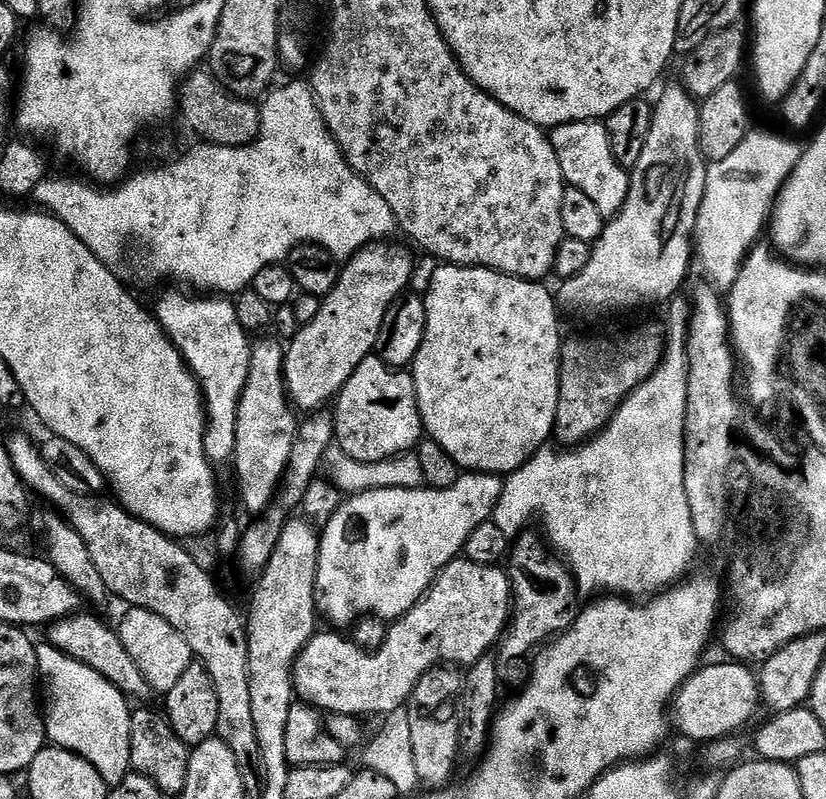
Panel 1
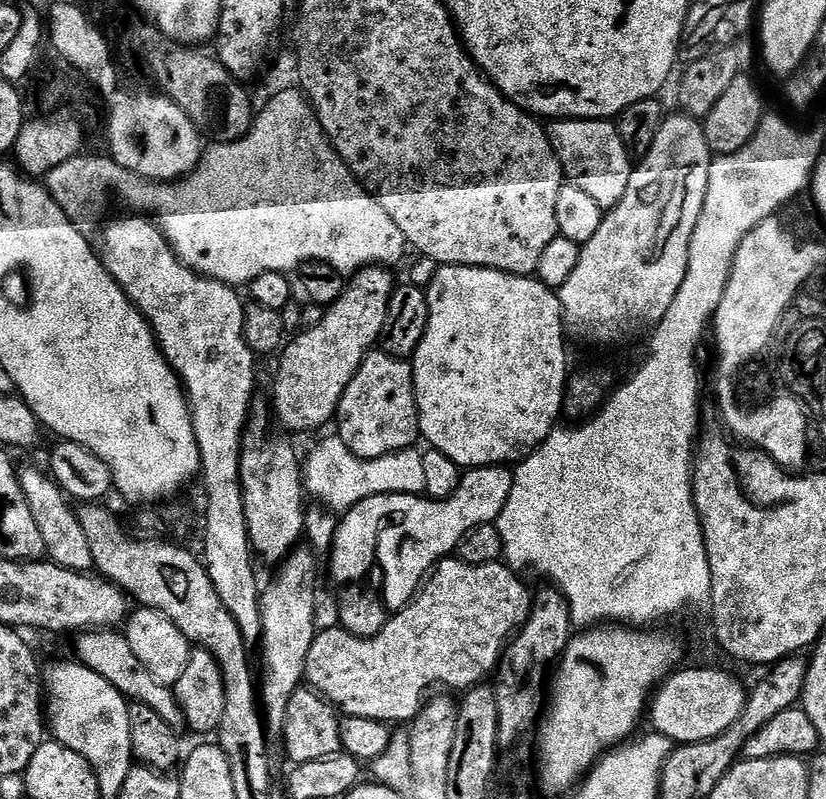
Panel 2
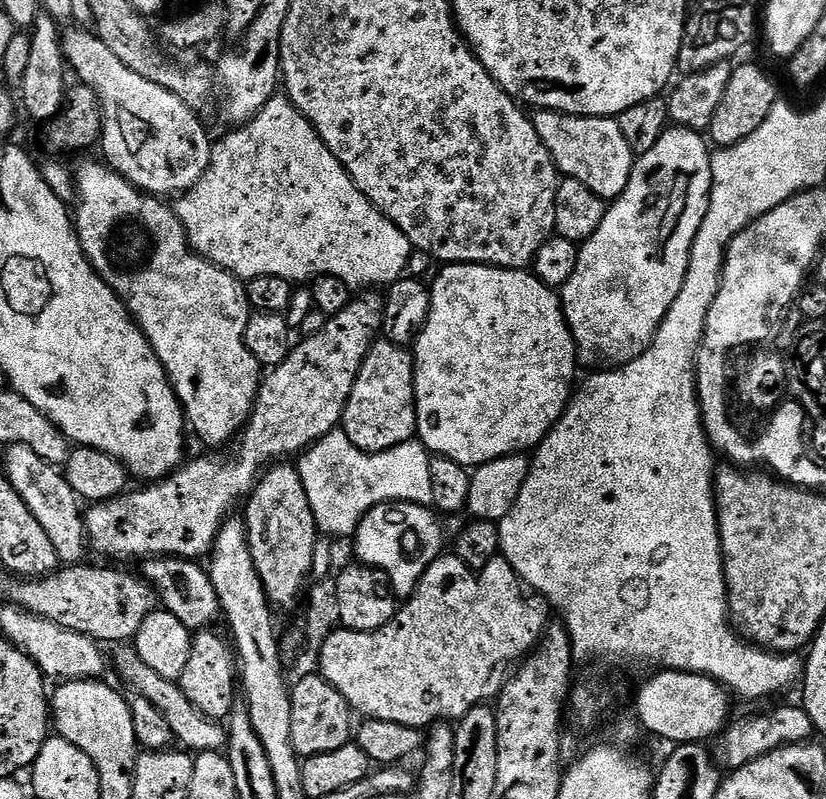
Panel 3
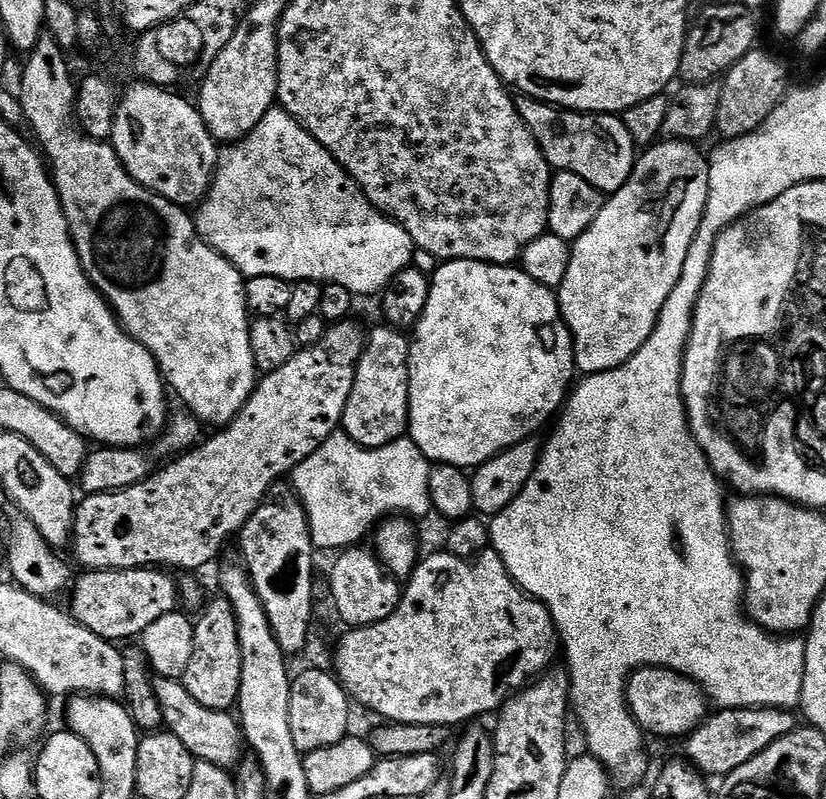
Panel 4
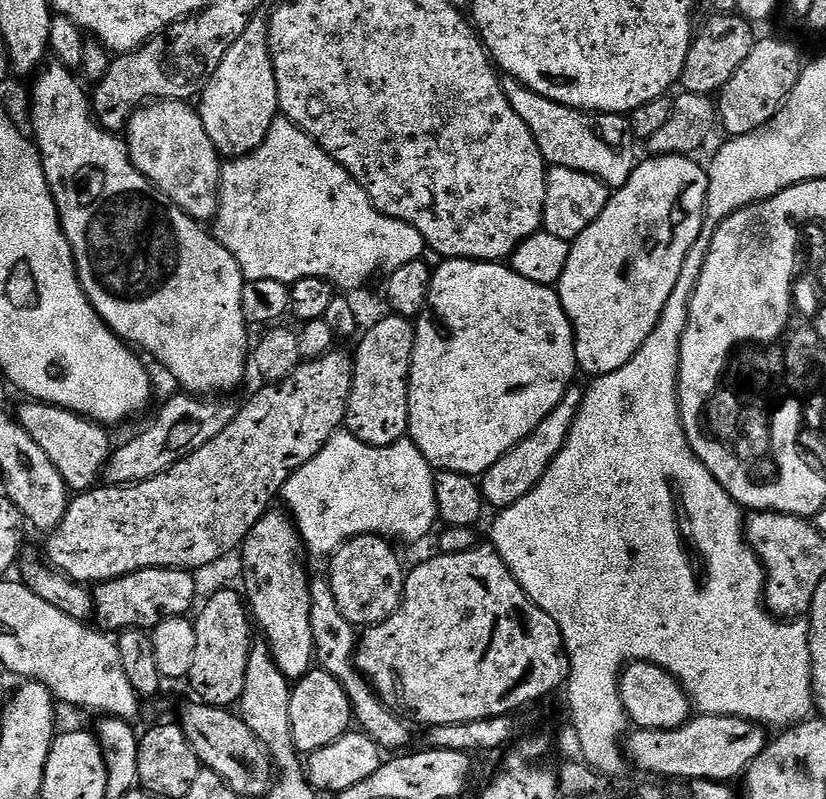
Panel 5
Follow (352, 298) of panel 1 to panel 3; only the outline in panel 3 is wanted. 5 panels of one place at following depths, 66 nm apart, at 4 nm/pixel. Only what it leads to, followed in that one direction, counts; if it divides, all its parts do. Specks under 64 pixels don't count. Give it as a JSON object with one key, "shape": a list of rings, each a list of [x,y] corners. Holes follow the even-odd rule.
{"shape":[[[376,294],[361,296],[364,296],[361,300],[360,297],[353,298],[338,314],[327,317],[318,334],[303,337],[289,351],[284,361],[261,379],[260,390],[256,393],[256,402],[252,406],[252,415],[238,437],[236,453],[233,456],[204,454],[208,456],[200,456],[192,461],[189,459],[167,478],[141,487],[144,488],[141,492],[128,490],[112,500],[93,503],[89,507],[92,509],[83,513],[84,531],[91,551],[113,556],[116,560],[139,561],[141,558],[179,556],[181,560],[199,561],[207,557],[212,551],[218,530],[224,525],[224,521],[233,515],[235,508],[232,507],[236,503],[239,505],[251,493],[265,469],[285,458],[292,458],[288,456],[295,457],[303,453],[326,434],[337,431],[338,425],[343,421],[344,407],[352,392],[358,370],[384,323],[383,299],[379,295],[376,297]]]}

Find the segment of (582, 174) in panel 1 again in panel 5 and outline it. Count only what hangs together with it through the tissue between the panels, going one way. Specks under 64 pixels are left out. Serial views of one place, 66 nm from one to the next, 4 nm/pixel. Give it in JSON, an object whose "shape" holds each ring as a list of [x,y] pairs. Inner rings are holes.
{"shape":[[[504,76],[502,83],[514,114],[530,126],[538,150],[551,167],[590,174],[612,190],[618,190],[628,181],[638,163],[638,141],[632,134],[631,123],[623,115],[593,114],[579,108],[567,108],[542,94],[534,94],[534,90],[518,83],[512,76]]]}

